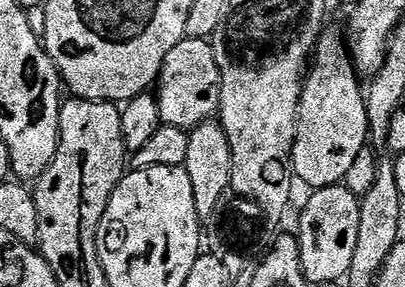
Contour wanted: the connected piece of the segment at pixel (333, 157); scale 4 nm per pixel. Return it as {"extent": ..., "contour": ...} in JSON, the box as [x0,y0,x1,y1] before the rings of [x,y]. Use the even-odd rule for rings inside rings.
{"extent":[291,28,368,191],"contour":[[[330,28],[324,29],[315,45],[313,65],[303,80],[303,91],[299,101],[299,122],[295,126],[295,146],[291,149],[291,165],[296,179],[300,178],[312,191],[326,186],[338,186],[353,160],[368,145],[367,100],[364,87],[359,87],[360,75],[351,61],[351,51],[344,35]]]}

